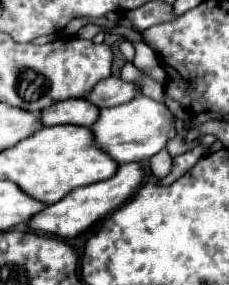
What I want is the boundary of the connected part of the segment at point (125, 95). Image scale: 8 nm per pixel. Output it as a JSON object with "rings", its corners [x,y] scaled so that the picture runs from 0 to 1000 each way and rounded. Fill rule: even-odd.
{"rings":[[[480,267],[480,274],[428,288],[428,302],[410,302],[410,316],[376,337],[376,351],[419,365],[428,379],[480,379],[480,372],[550,365],[585,337],[594,337],[585,288],[541,288],[533,274]]]}

